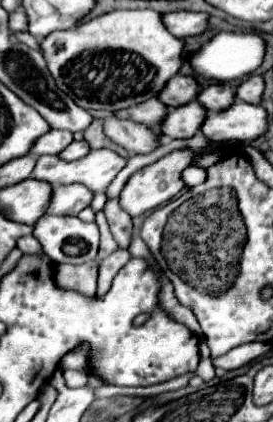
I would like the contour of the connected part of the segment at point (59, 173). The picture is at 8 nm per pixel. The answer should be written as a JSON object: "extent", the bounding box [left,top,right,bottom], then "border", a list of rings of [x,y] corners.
{"extent":[33,149,127,193],"border":[[[91,149],[77,161],[59,161],[55,155],[39,157],[33,169],[35,179],[49,181],[51,185],[81,183],[93,193],[107,191],[115,175],[127,165],[127,159],[111,149]]]}

